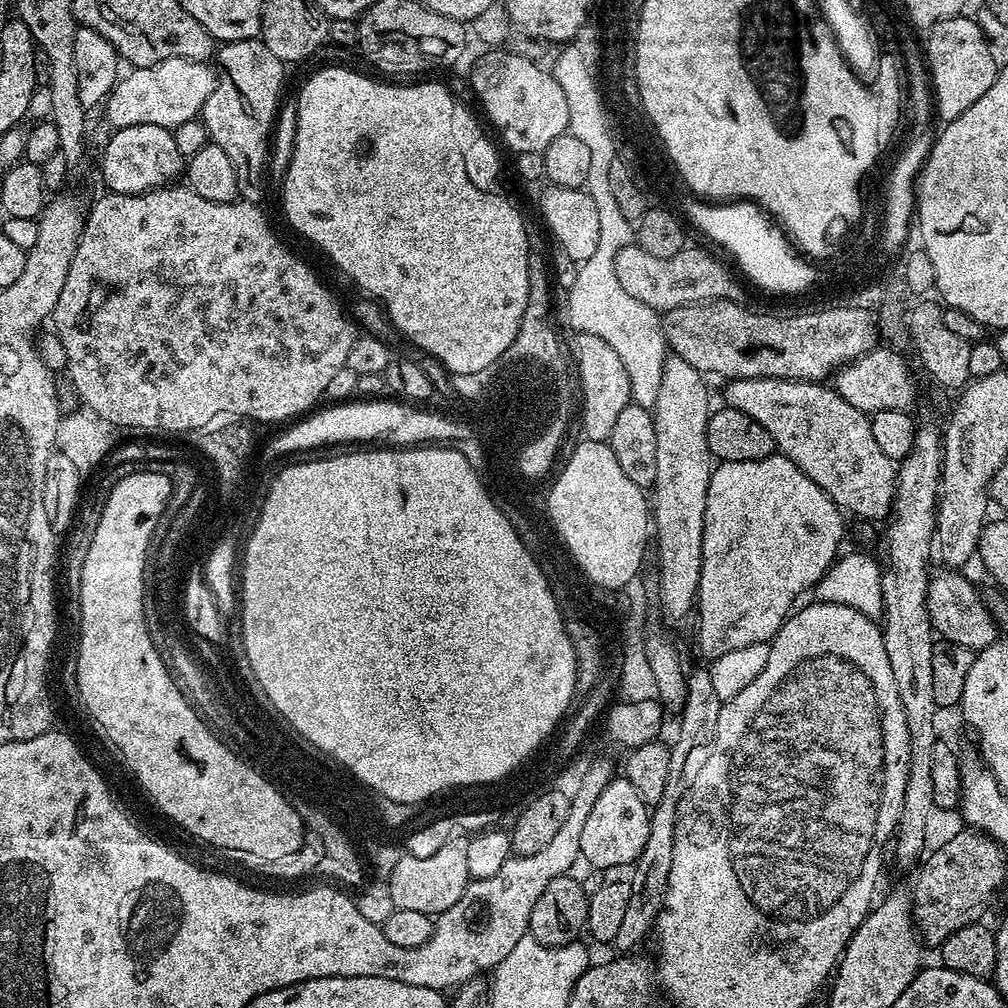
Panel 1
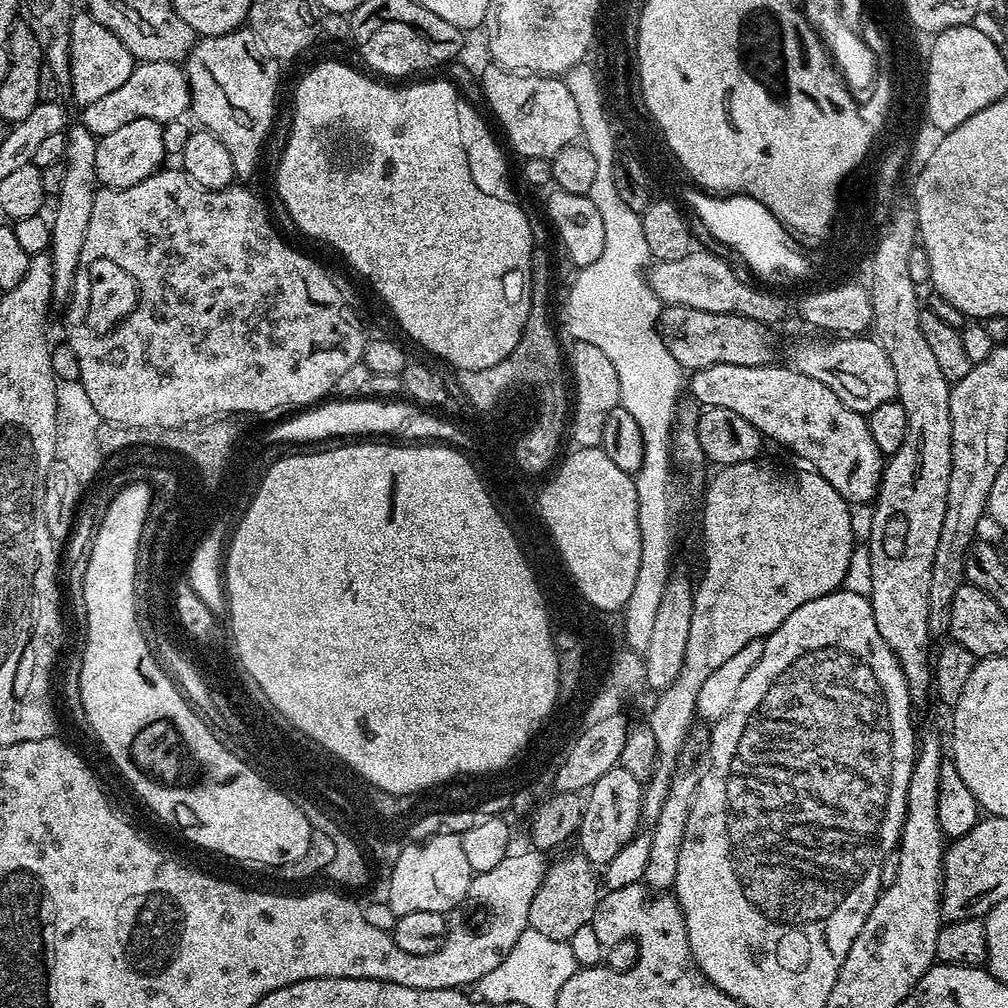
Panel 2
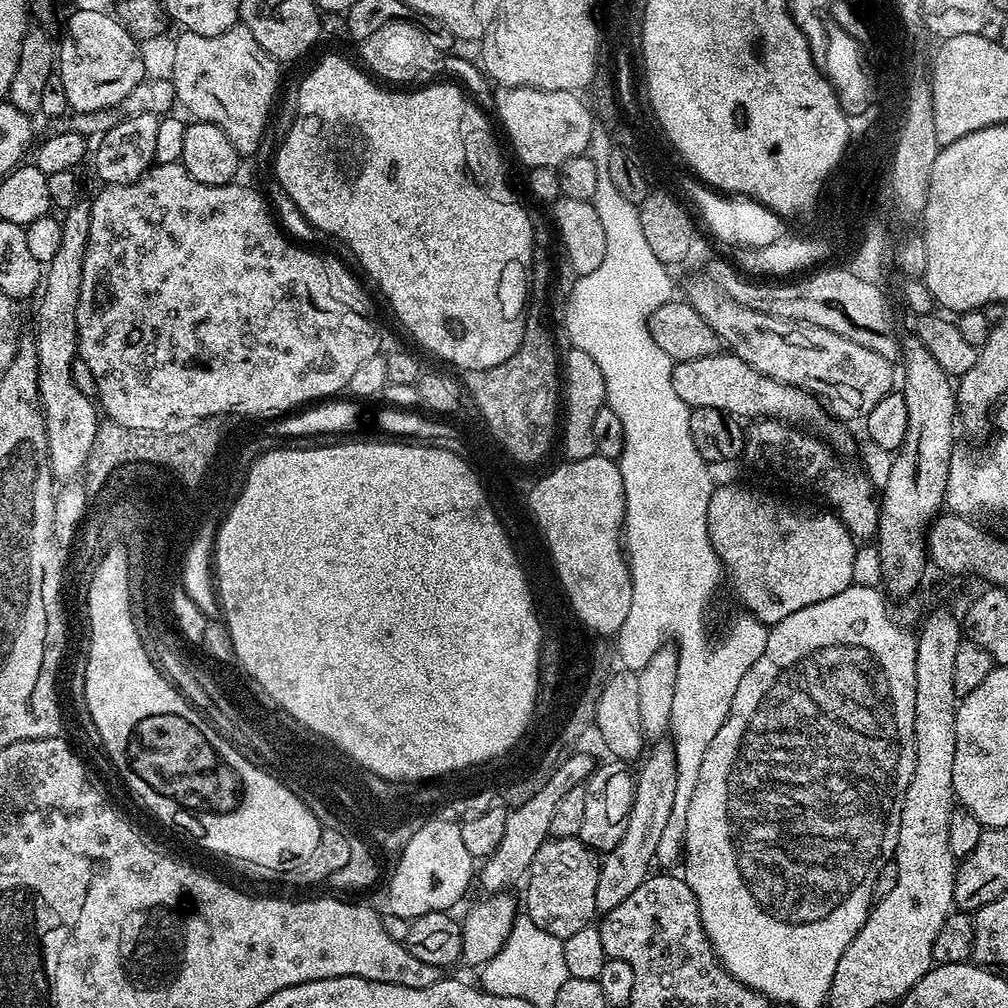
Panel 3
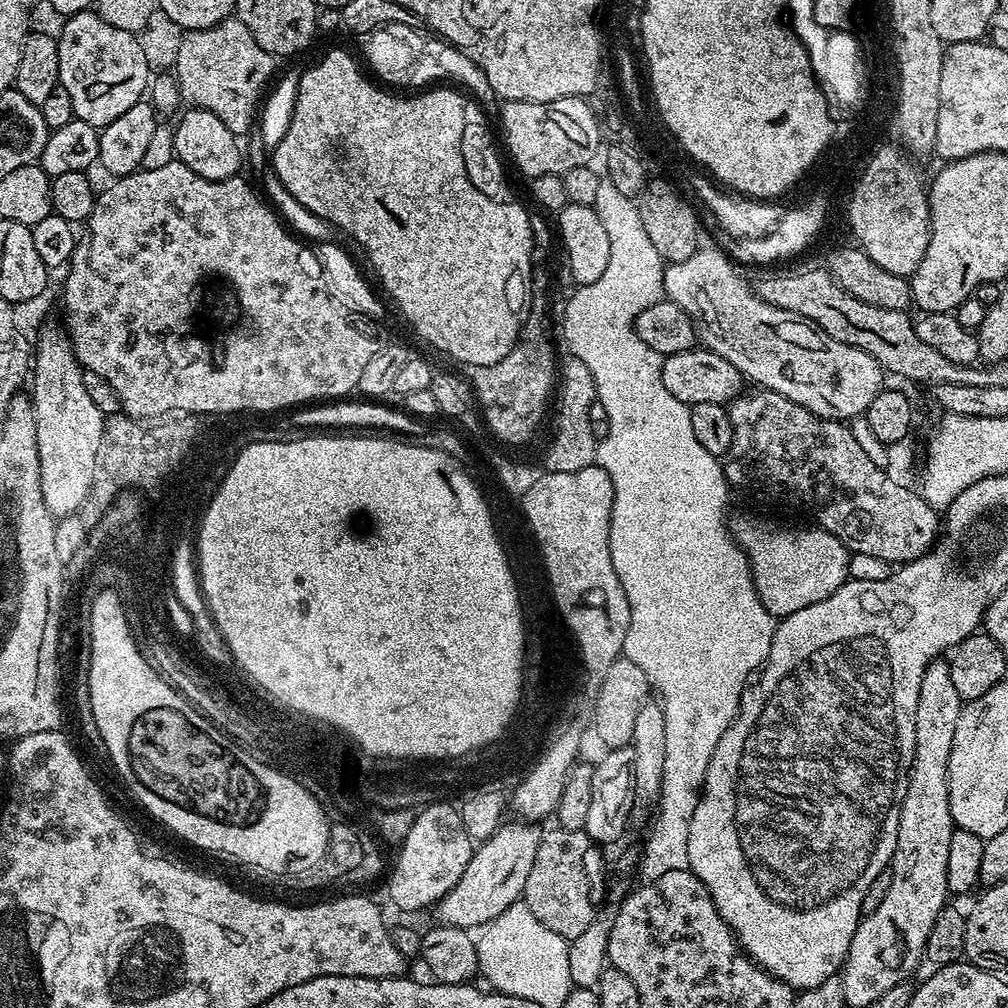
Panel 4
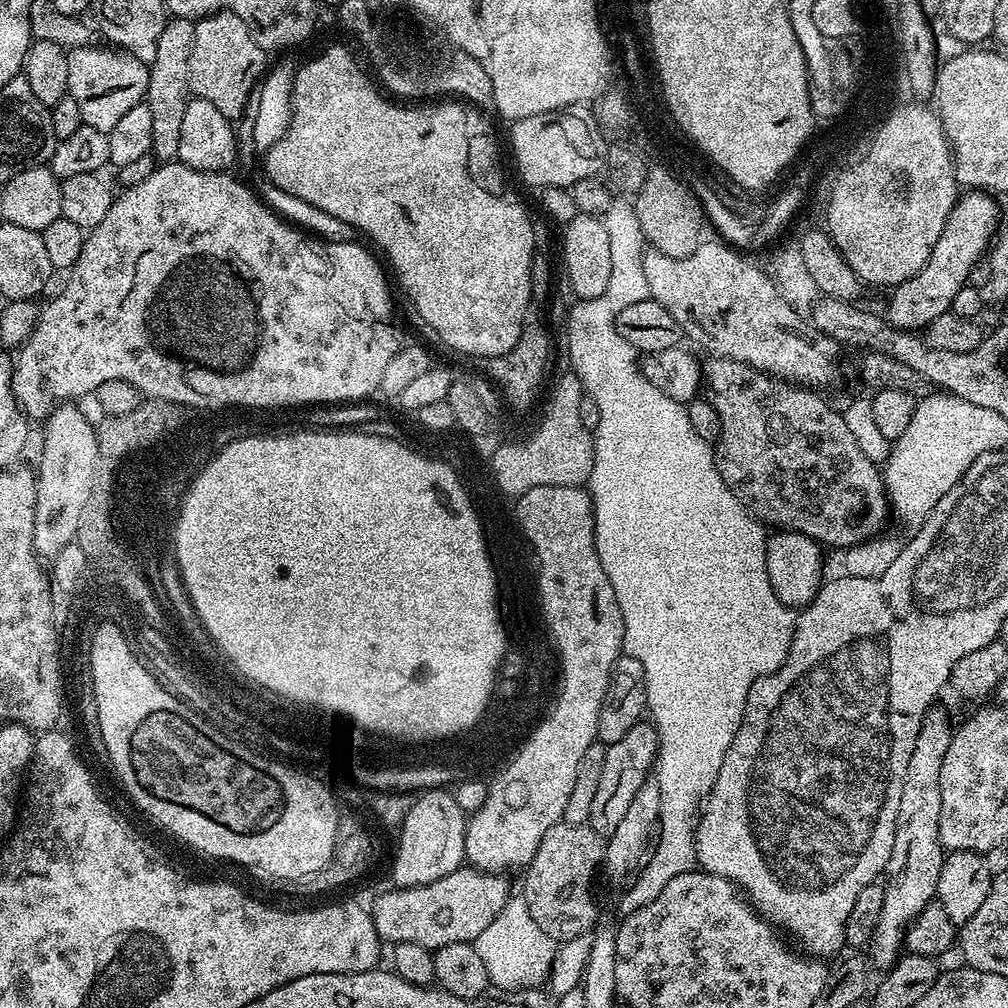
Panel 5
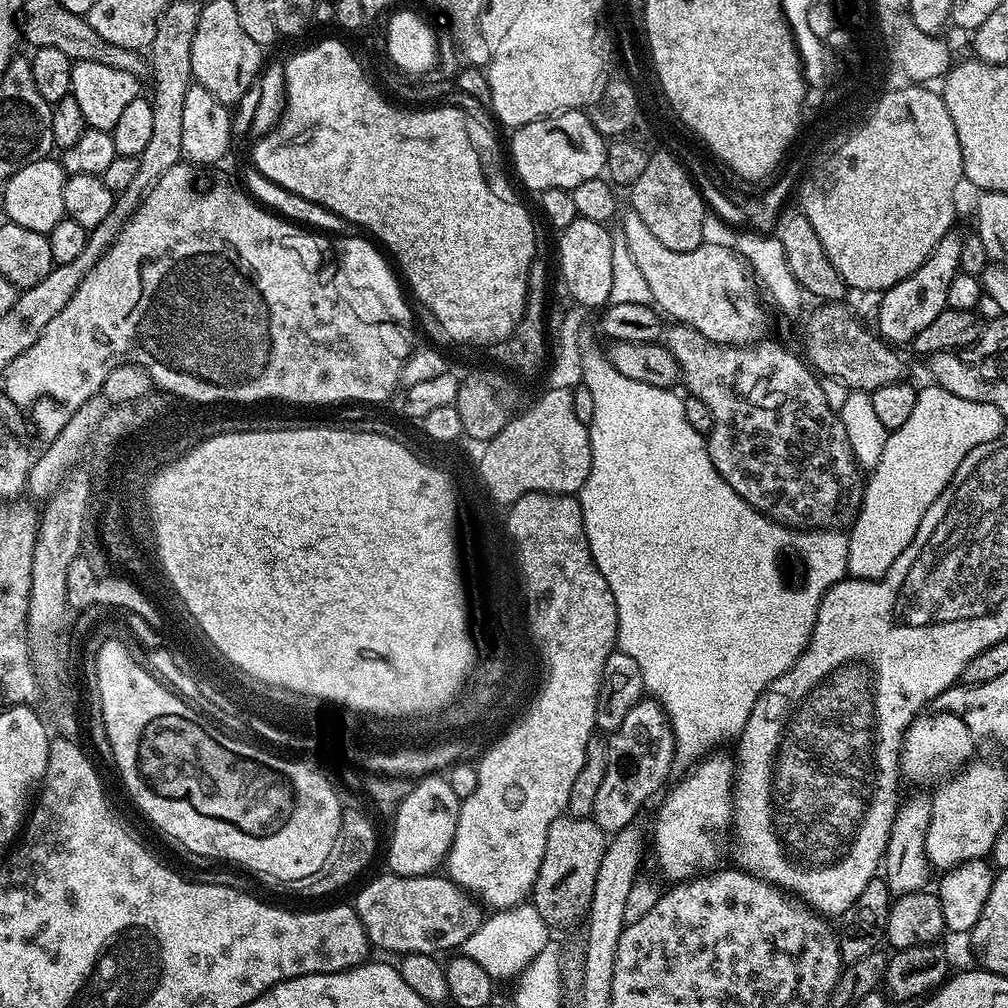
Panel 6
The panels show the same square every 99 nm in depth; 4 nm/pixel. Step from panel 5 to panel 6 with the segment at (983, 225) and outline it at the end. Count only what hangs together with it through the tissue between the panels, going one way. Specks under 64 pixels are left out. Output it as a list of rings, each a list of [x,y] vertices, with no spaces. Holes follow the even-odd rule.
[[[952,234],[944,236],[942,242],[934,246],[930,258],[926,258],[926,262],[922,262],[922,266],[918,266],[910,278],[898,282],[879,297],[880,309],[876,312],[875,327],[887,343],[893,346],[911,345],[912,339],[922,334],[922,330],[926,330],[926,326],[930,326],[930,322],[934,322],[934,318],[938,318],[938,314],[948,307],[946,293],[950,291],[950,282],[954,282],[960,271],[959,253],[959,239]]]

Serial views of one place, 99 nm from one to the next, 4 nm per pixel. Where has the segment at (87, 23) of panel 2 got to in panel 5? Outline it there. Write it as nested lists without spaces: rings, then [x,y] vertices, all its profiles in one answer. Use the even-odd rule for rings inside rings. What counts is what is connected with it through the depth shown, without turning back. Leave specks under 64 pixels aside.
[[[81,46],[68,52],[70,62],[70,82],[68,95],[78,102],[84,123],[94,130],[107,133],[148,95],[149,65],[139,60],[139,55],[128,50],[117,50],[112,46]]]

